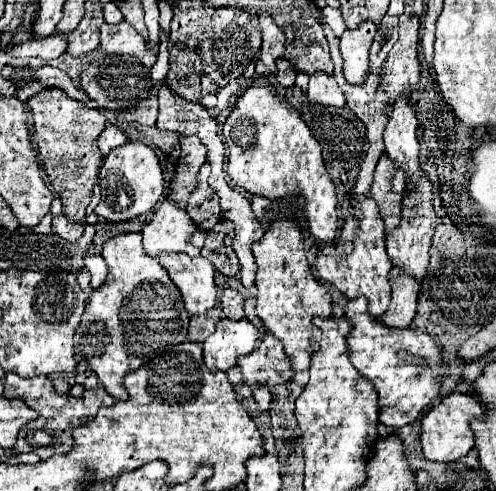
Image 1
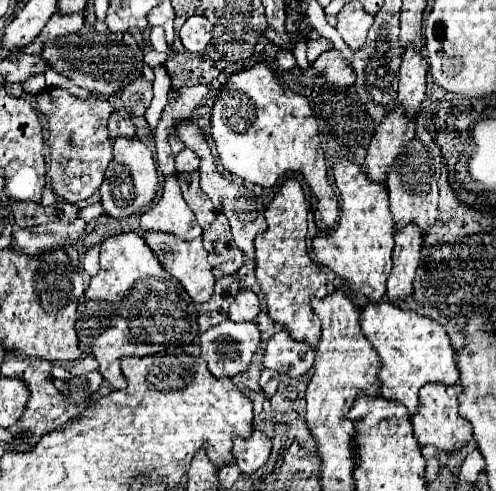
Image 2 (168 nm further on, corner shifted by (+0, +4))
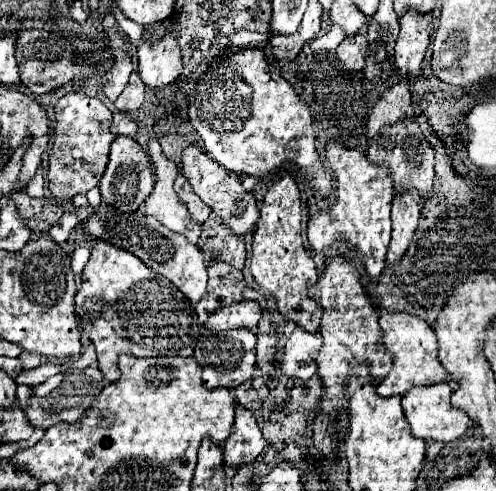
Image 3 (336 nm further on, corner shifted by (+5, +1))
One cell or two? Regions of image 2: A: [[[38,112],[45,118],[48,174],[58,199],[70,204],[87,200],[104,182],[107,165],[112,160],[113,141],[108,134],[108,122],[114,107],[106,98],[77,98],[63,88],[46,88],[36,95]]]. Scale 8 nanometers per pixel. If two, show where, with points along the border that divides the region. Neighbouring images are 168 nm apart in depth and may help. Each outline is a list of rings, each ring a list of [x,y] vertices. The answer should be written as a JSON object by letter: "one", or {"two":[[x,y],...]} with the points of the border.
{"A":"one"}

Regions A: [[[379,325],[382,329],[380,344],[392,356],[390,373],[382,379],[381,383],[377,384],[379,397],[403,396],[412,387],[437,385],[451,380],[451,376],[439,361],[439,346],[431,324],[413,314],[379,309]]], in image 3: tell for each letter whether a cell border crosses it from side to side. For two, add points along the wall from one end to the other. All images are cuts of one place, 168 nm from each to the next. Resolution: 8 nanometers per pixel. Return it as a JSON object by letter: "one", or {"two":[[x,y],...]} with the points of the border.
{"A":"one"}

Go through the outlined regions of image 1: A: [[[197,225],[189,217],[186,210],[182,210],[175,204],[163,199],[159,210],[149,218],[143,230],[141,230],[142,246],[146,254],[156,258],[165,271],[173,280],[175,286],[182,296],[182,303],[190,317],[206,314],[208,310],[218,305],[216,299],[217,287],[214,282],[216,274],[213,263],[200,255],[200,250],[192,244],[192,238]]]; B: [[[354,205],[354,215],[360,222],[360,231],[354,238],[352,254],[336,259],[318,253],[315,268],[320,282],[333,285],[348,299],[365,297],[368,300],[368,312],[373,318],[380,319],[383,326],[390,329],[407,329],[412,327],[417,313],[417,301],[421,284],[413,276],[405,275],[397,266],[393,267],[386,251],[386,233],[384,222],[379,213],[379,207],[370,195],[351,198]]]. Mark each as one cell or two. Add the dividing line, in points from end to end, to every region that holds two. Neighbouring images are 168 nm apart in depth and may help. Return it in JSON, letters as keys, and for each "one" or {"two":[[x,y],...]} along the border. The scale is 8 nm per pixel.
{"A":{"two":[[199,255],[191,256],[178,251],[163,251],[158,258]]},"B":{"two":[[393,267],[387,274],[390,291],[389,305],[380,316],[380,319]]}}

